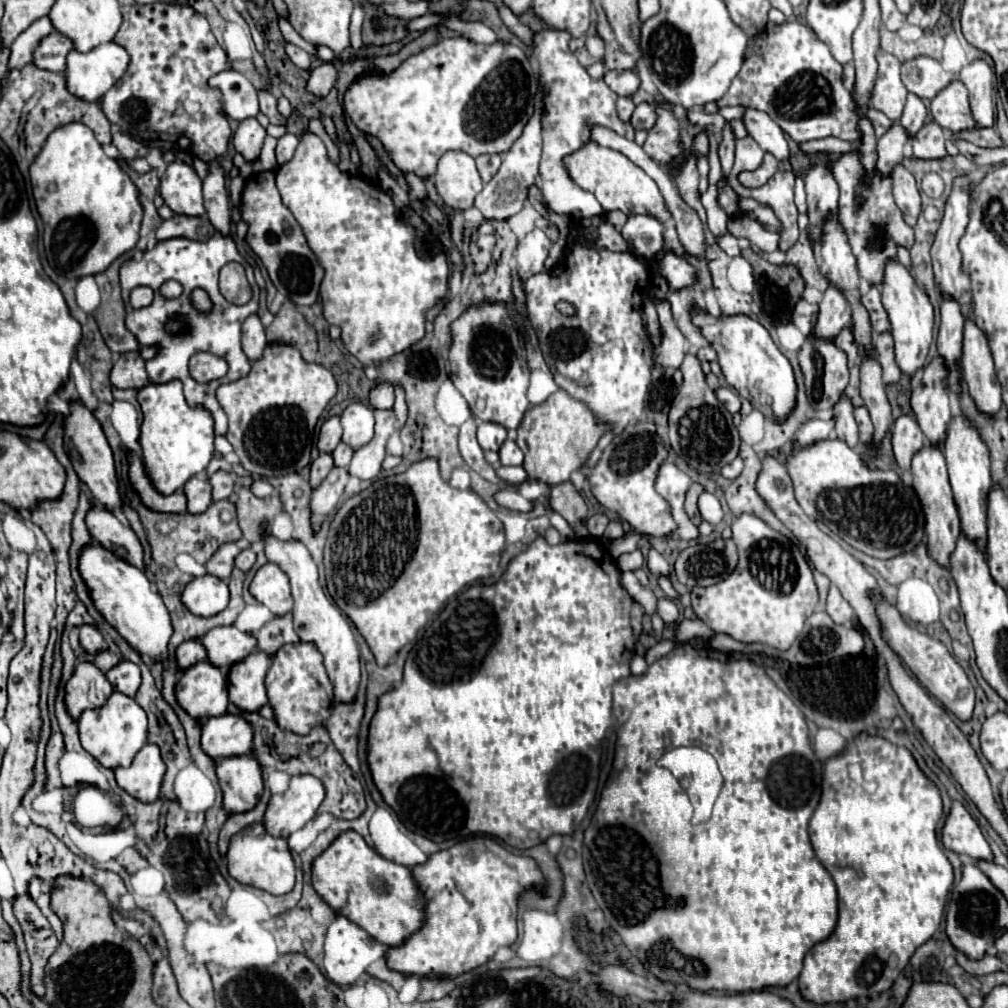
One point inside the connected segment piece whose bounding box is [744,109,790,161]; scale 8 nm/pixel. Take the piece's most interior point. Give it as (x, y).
(766, 133)

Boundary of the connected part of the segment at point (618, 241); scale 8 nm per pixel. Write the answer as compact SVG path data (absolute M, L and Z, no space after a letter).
M602 223L600 229L600 239L596 243L596 247L606 247L610 251L616 251L616 253L630 253L630 255L636 255L636 251L626 243L626 239L622 237L622 233L612 225L612 223Z

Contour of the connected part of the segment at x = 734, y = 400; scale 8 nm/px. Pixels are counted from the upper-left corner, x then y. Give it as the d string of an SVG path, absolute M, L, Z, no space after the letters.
M720 387L716 389L716 397L724 403L724 407L730 411L730 413L738 413L740 411L740 397L734 389L730 387Z

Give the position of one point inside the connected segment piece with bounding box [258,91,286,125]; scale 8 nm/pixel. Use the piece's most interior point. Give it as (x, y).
(267, 102)

